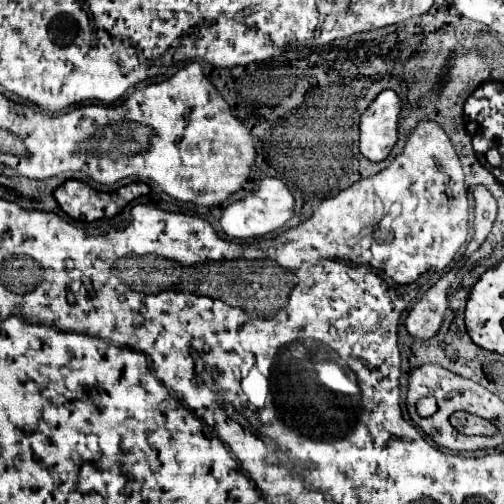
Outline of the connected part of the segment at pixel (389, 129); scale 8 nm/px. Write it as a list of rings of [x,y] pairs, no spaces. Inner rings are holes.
[[[382,91],[360,117],[360,153],[368,161],[384,161],[398,139],[398,115],[400,99],[394,91]]]

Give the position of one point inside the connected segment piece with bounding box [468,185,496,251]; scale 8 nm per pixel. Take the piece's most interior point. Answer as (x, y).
(485, 211)

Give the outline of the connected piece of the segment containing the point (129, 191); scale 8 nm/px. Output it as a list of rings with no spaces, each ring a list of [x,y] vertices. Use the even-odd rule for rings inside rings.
[[[66,181],[62,187],[56,189],[54,197],[60,203],[62,211],[74,219],[96,221],[104,217],[118,215],[130,201],[138,199],[140,195],[148,195],[146,183],[132,183],[118,191],[104,193],[96,191],[80,181]]]

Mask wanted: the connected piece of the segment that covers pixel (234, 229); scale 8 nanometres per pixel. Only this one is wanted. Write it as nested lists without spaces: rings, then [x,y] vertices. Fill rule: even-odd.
[[[266,177],[258,183],[256,191],[248,193],[240,201],[234,201],[222,211],[220,225],[222,225],[222,231],[232,239],[250,239],[250,237],[260,237],[284,227],[284,223],[292,215],[294,215],[294,197],[288,191],[288,187],[280,179]]]

